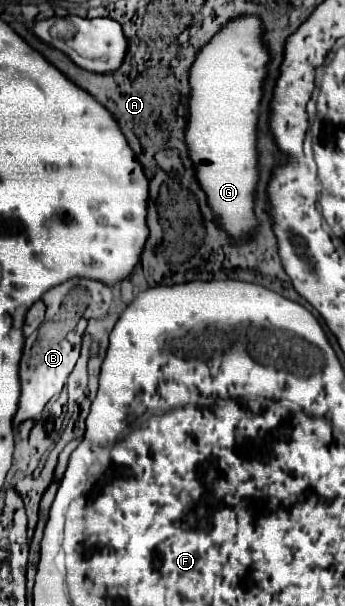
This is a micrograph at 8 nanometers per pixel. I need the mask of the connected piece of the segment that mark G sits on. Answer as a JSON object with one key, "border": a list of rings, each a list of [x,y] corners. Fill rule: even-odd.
{"border":[[[238,18],[232,20],[220,34],[216,34],[196,56],[190,70],[190,122],[186,128],[186,144],[190,148],[190,156],[196,164],[196,176],[200,186],[208,196],[208,204],[220,216],[220,226],[240,238],[242,234],[252,234],[256,228],[254,218],[254,188],[258,180],[256,170],[256,122],[258,122],[258,104],[262,98],[262,80],[266,76],[268,50],[260,42],[260,20],[258,18]]]}

